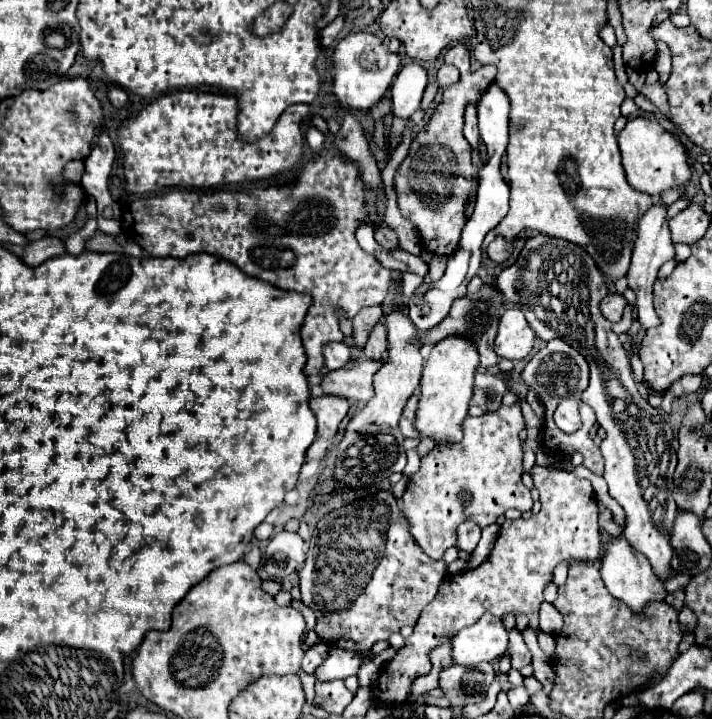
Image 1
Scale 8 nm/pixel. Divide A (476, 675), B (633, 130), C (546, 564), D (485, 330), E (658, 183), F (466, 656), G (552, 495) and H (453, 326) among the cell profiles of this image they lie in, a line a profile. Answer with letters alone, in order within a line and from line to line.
A
B E
C G
D H
F

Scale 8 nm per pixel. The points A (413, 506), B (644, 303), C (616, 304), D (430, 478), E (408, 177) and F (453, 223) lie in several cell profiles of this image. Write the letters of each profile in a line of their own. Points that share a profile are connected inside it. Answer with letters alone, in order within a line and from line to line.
A D
B
C
E F

